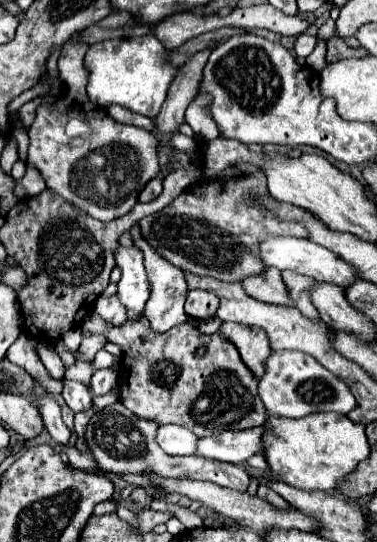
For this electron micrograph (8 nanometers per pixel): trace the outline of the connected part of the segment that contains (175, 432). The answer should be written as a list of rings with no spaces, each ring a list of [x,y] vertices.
[[[162,425],[156,435],[160,447],[170,455],[194,455],[198,437],[180,425]]]

